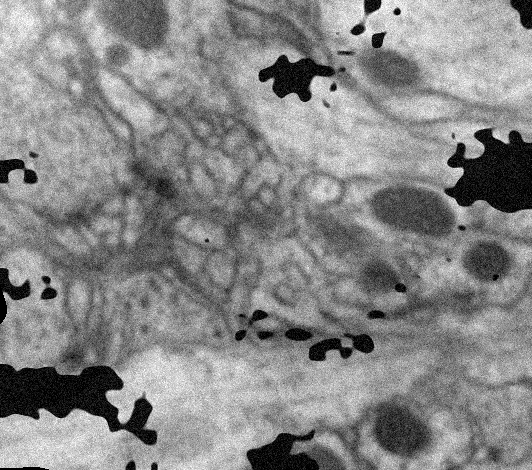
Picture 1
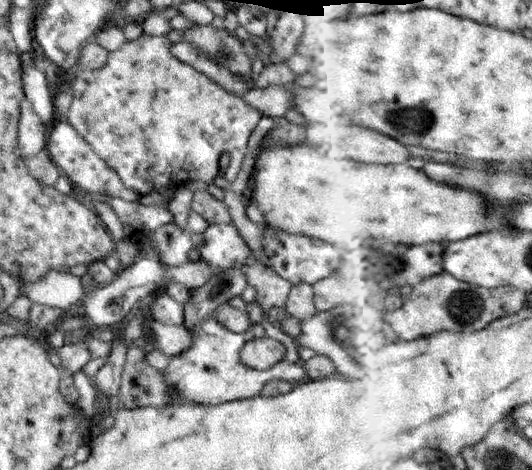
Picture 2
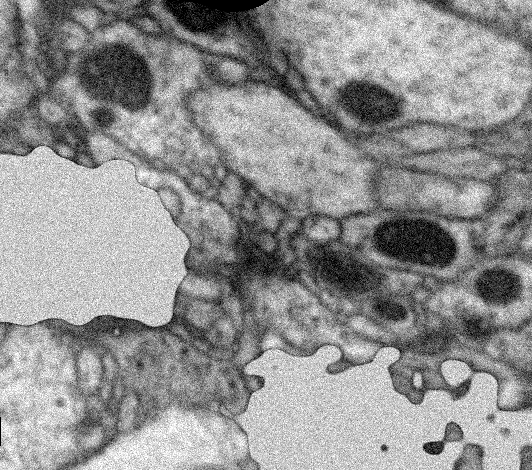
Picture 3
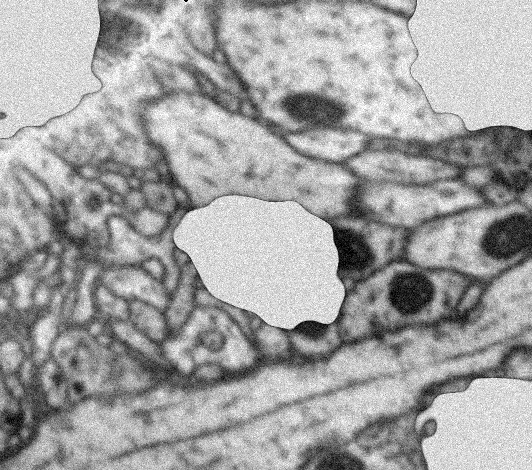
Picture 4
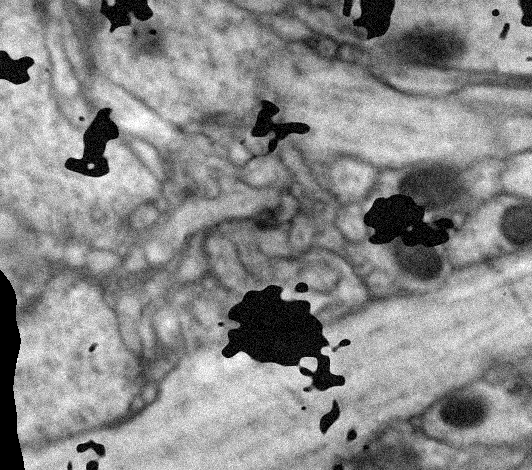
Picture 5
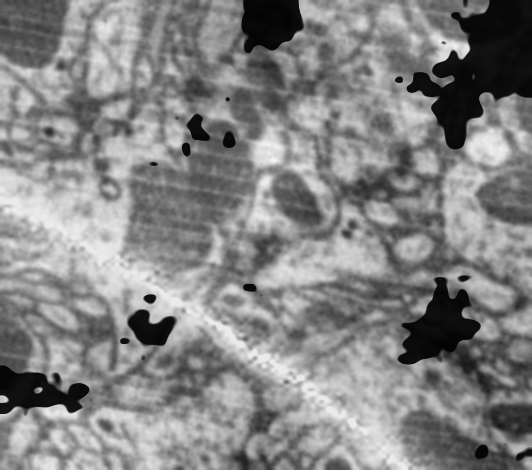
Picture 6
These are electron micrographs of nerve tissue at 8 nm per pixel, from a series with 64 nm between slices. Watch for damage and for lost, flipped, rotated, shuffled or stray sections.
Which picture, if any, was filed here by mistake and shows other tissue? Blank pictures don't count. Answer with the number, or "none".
6

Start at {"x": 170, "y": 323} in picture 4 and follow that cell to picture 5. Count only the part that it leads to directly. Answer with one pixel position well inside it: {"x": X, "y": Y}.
{"x": 302, "y": 233}

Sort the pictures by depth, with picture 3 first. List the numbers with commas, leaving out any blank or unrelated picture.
3, 1, 4, 5, 2

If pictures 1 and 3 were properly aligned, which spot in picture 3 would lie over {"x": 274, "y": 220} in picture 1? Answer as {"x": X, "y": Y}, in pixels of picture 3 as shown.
{"x": 276, "y": 265}

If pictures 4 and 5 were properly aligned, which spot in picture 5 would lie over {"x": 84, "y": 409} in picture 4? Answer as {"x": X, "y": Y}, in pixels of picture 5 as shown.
{"x": 205, "y": 363}

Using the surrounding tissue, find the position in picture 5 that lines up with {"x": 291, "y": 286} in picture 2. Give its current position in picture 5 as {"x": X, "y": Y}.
{"x": 339, "y": 206}

